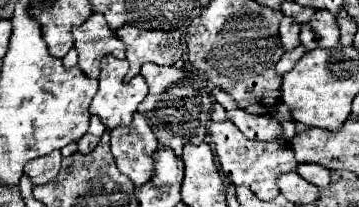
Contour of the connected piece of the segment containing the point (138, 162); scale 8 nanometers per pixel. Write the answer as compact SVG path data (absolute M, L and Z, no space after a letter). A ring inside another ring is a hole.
M135 112L129 126L117 126L117 130L109 130L109 136L117 168L129 176L135 186L149 182L155 174L157 138L145 118Z

